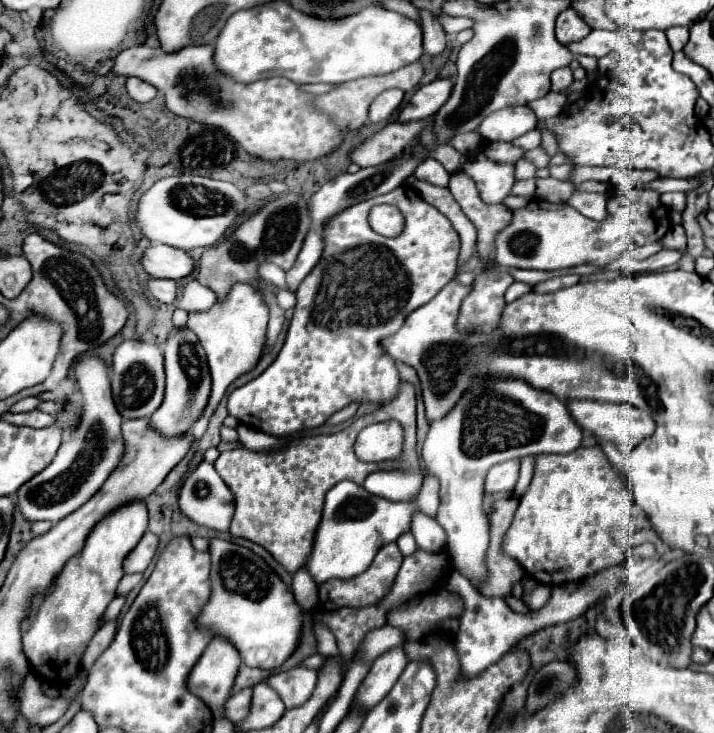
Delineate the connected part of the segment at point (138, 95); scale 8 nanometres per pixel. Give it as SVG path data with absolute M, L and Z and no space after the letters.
M127 77L125 79L125 87L127 87L127 93L139 103L147 103L157 95L155 87L151 87L149 83L145 83L145 81L137 79L137 77Z

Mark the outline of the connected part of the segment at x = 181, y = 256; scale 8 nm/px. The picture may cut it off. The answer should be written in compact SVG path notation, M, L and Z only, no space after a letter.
M151 245L145 251L143 267L153 277L183 279L195 269L195 259L183 251L169 245Z

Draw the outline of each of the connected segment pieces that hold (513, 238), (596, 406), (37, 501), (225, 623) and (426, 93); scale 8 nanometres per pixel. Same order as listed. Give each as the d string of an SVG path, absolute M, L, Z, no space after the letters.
M639 189L635 195L613 193L607 203L607 219L591 221L575 211L567 203L531 203L525 209L515 211L513 221L497 237L495 261L501 267L519 267L519 269L539 269L539 271L557 271L577 265L595 265L605 267L607 263L619 259L619 255L629 249L631 243L645 245L647 241L657 239L657 221L659 221L659 239L667 233L667 211L659 201L659 193Z
M571 401L571 403L567 403L567 409L569 409L571 417L575 419L575 423L581 429L591 431L601 441L611 441L617 447L633 449L643 439L651 437L653 431L655 431L655 421L651 419L651 415L647 415L645 411L641 411L641 409L633 407L633 405L623 405L623 403L597 403L597 401Z
M93 353L83 355L73 369L79 391L83 393L81 417L79 423L71 429L71 435L61 443L57 457L51 461L51 465L19 487L17 505L29 521L61 521L63 517L79 509L99 491L99 487L119 465L125 453L121 417L111 399L109 369Z
M225 539L211 541L211 583L213 593L197 623L215 635L227 637L249 667L265 671L279 669L299 647L303 613L291 589L253 551Z
M451 77L435 79L427 85L421 85L415 91L415 95L411 97L411 101L403 107L397 121L425 119L425 117L435 115L435 111L439 111L439 107L443 107L443 103L451 97L451 91L453 91L453 79Z

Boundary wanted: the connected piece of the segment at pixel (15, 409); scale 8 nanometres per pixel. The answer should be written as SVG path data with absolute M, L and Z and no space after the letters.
M27 397L27 399L21 399L17 405L11 407L11 413L23 413L23 411L33 411L37 409L41 403L39 397Z

